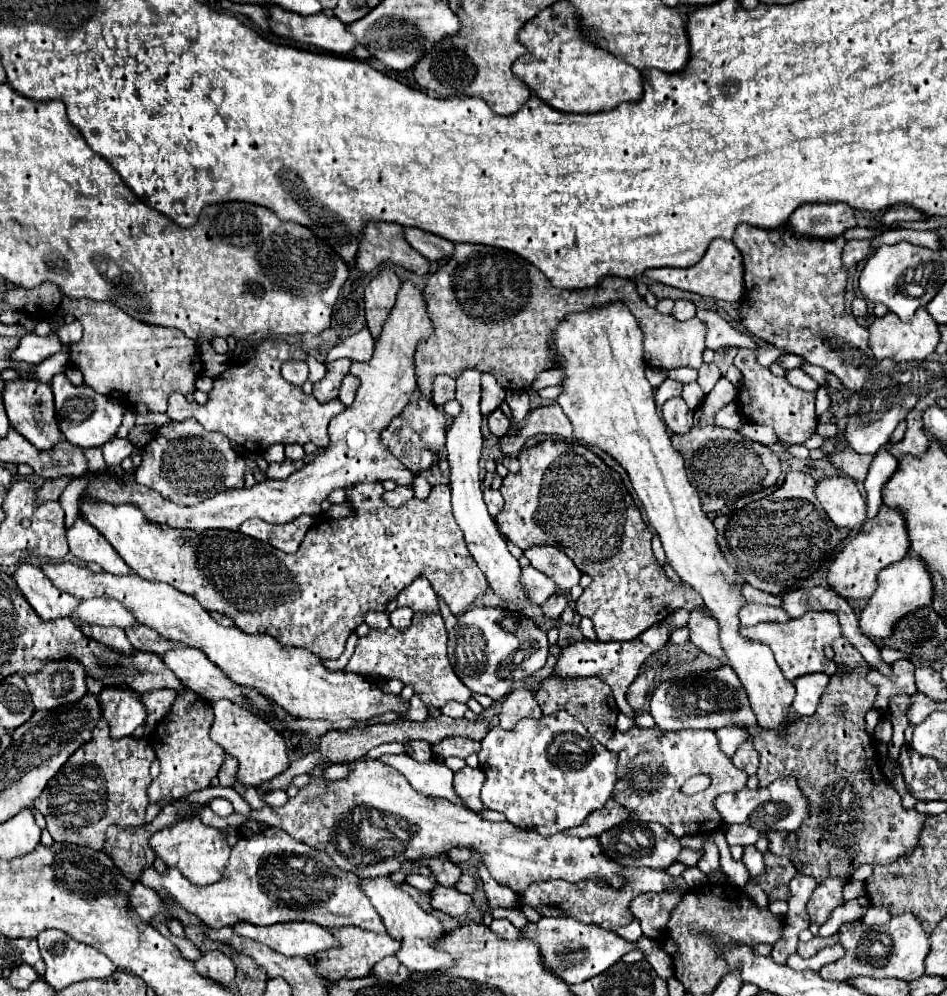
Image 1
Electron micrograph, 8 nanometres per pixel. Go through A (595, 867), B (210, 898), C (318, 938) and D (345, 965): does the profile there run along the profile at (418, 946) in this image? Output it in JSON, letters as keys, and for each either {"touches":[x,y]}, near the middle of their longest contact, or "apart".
{"A":{"touches":[375,876]},"B":{"touches":[373,905]},"C":"apart","D":{"touches":[396,940]}}

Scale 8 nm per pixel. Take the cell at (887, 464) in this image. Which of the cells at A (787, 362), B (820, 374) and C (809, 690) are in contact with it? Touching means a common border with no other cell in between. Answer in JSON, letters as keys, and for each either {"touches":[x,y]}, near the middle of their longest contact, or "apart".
{"A":"apart","B":"apart","C":"apart"}

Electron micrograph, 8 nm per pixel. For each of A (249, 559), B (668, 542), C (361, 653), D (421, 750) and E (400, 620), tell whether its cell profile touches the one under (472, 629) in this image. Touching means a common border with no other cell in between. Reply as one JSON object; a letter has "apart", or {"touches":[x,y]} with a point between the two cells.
{"A":{"touches":[464,612]},"B":"apart","C":{"touches":[452,665]},"D":"apart","E":"apart"}

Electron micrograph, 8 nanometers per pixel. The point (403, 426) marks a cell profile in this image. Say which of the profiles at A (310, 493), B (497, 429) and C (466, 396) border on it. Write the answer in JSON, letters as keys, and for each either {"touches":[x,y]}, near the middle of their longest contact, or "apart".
{"A":{"touches":[391,452]},"B":"apart","C":{"touches":[445,436]}}

